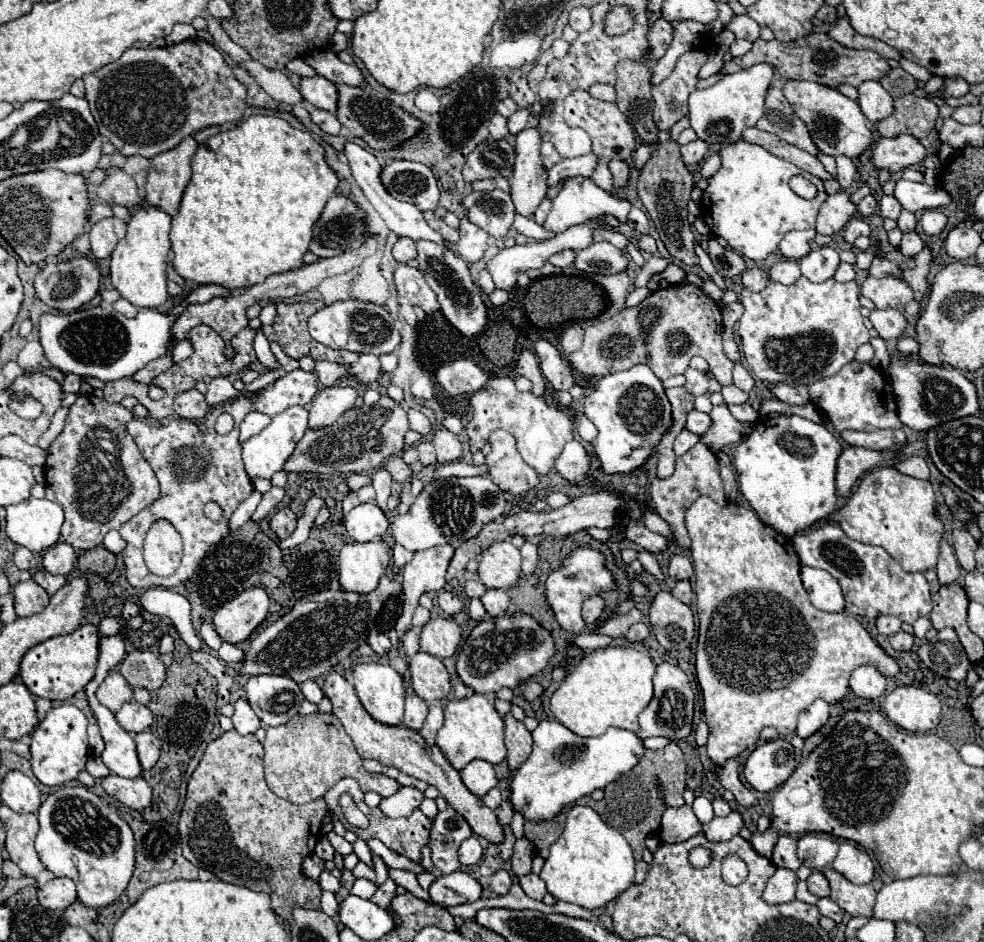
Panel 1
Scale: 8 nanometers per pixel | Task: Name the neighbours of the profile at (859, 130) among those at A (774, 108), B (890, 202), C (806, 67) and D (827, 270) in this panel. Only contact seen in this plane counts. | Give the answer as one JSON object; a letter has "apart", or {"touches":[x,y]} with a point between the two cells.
{"A":{"touches":[802,121]},"B":"apart","C":{"touches":[813,82]},"D":"apart"}

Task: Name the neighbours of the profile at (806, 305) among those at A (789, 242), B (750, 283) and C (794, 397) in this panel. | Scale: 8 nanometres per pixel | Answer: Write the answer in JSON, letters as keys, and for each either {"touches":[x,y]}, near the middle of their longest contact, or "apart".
{"A":"apart","B":{"touches":[757,291]},"C":{"touches":[788,383]}}

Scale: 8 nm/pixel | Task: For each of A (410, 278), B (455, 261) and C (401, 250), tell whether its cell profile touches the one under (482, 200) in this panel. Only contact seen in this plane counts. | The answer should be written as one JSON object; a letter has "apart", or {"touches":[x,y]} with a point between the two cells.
{"A":"apart","B":"apart","C":"apart"}

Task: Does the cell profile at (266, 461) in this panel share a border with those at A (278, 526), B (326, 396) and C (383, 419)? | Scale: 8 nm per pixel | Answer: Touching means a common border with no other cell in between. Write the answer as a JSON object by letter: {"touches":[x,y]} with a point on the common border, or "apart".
{"A":"apart","B":{"touches":[307,417]},"C":{"touches":[294,448]}}

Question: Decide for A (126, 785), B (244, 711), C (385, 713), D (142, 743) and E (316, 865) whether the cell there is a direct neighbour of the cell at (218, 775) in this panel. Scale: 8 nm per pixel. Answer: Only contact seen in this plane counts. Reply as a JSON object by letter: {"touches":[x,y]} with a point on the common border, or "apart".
{"A":"apart","B":{"touches":[241,733]},"C":"apart","D":"apart","E":{"touches":[302,870]}}

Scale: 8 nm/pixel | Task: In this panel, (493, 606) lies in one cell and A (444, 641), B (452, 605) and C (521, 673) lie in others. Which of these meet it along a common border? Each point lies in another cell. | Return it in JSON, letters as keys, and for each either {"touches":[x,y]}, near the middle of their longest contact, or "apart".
{"A":"apart","B":"apart","C":{"touches":[498,616]}}

